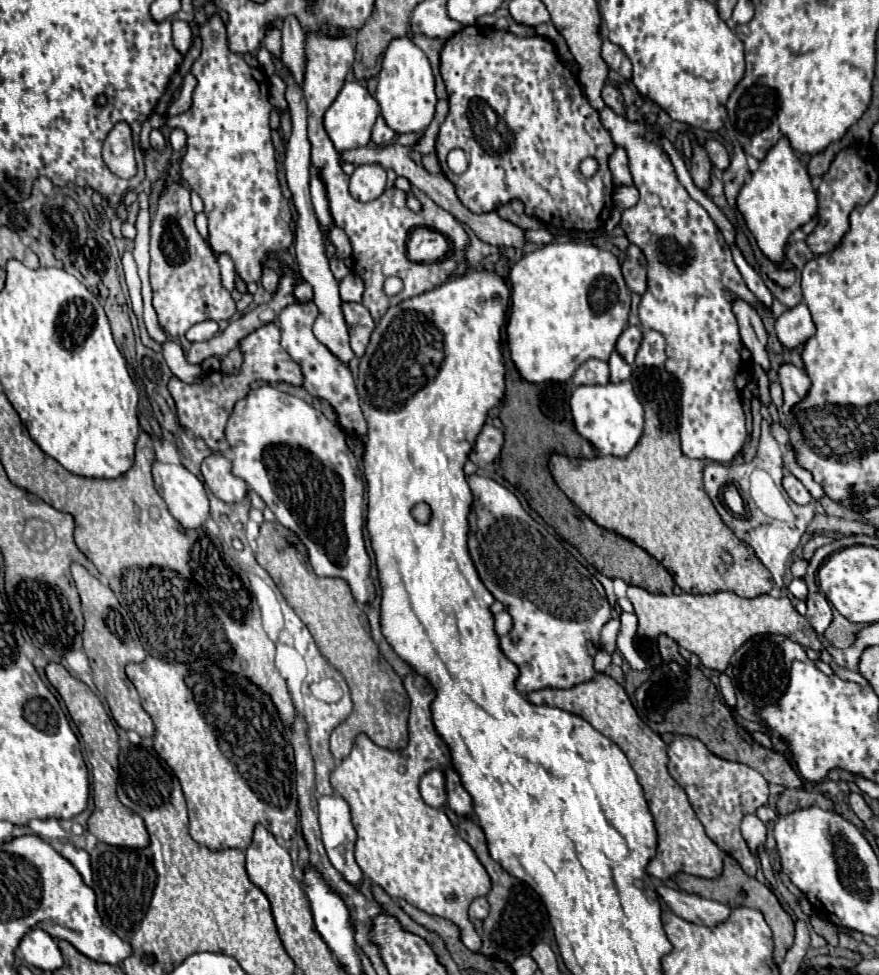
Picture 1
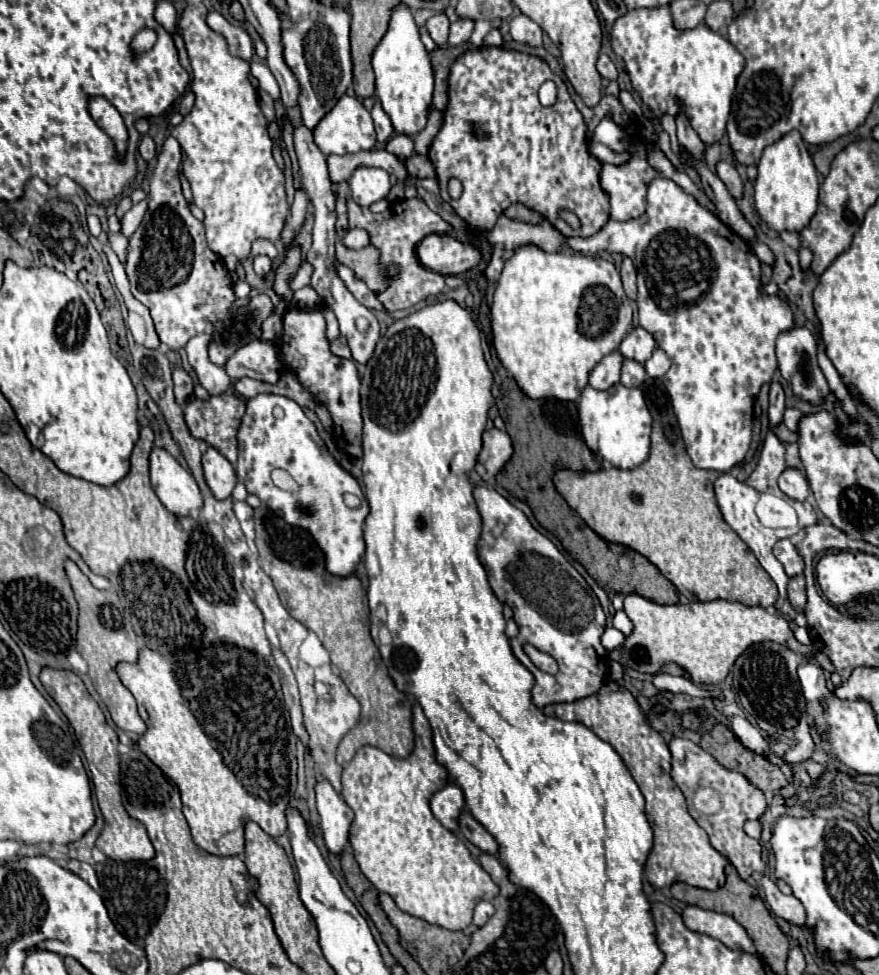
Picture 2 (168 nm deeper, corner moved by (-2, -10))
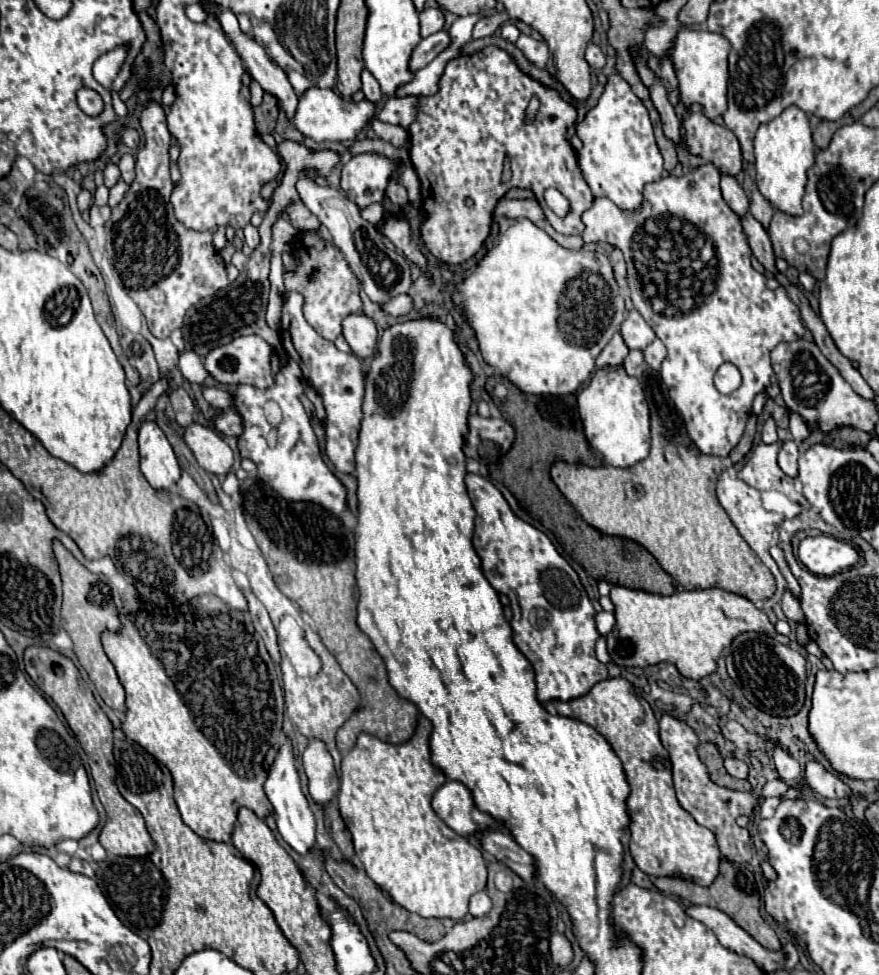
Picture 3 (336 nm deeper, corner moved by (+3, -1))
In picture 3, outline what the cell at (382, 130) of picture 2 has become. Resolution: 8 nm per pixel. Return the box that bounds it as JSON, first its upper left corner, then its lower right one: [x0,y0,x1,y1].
[362,69,382,103]

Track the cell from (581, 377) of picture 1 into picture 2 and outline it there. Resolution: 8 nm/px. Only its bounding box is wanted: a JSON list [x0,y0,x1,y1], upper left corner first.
[589,352,623,390]

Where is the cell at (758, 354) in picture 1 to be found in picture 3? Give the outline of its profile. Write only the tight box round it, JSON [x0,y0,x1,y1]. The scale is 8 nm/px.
[762,419,778,445]

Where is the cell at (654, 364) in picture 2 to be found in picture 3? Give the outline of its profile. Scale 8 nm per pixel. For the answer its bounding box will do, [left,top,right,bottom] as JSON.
[644,339,666,369]

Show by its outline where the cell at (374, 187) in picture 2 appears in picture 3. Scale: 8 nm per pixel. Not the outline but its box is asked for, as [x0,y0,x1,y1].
[342,153,398,209]

